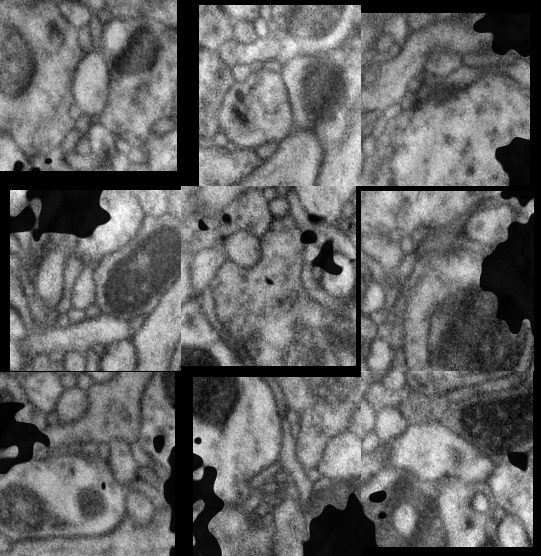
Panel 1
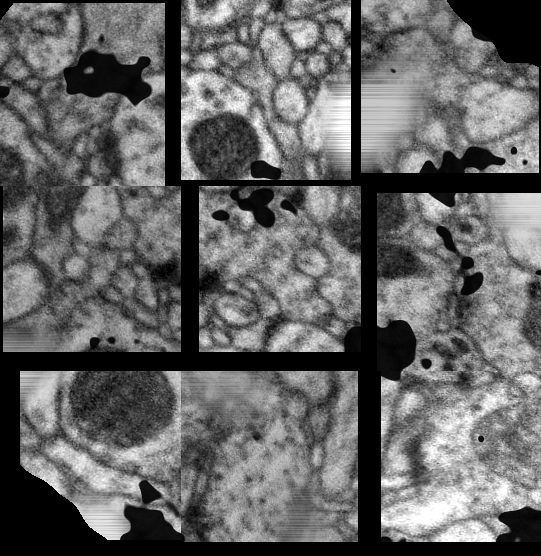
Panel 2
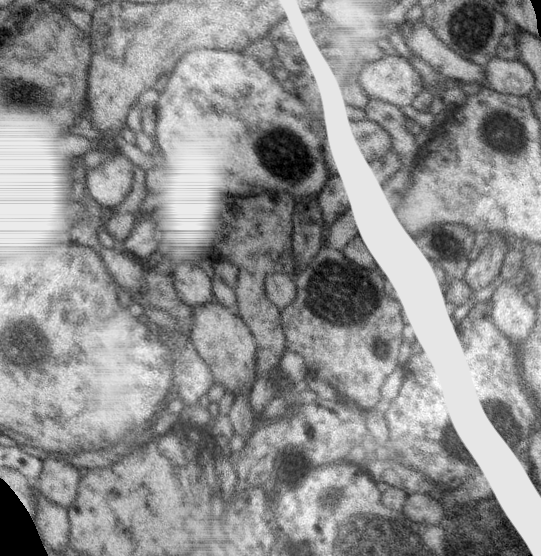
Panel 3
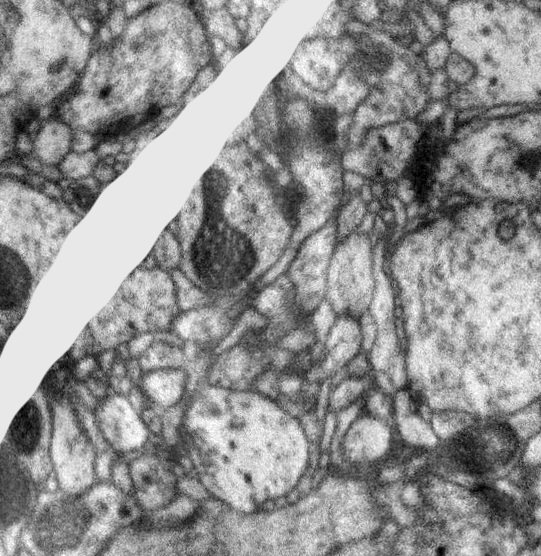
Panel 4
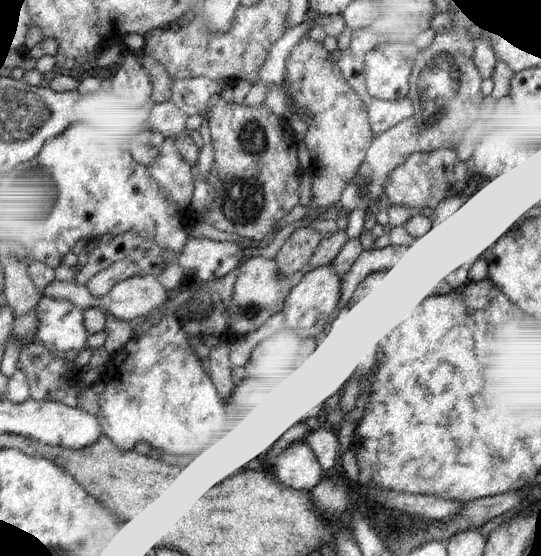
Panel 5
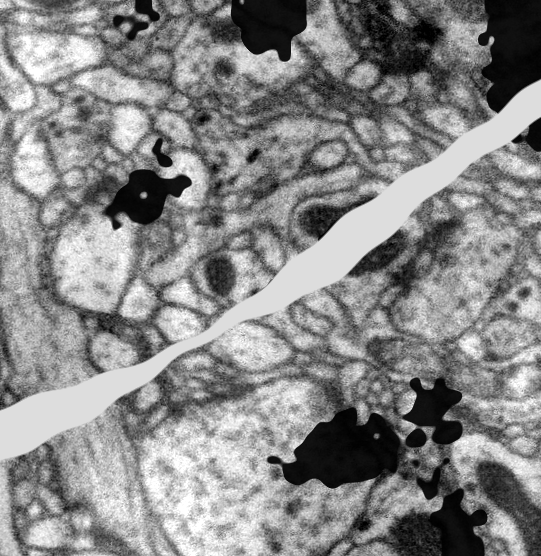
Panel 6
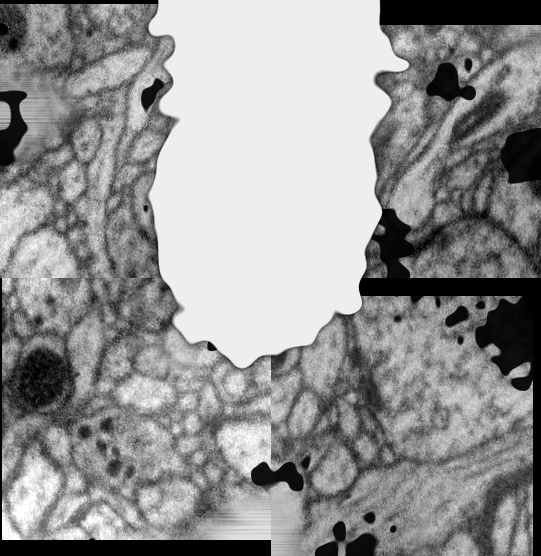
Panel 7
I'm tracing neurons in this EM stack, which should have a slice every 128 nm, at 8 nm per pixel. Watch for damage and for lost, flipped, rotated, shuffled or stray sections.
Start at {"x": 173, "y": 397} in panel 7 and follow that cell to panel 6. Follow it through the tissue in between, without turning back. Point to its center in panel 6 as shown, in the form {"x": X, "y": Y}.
{"x": 129, "y": 124}

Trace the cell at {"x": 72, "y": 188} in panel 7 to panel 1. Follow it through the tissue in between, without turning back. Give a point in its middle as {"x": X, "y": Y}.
{"x": 91, "y": 88}

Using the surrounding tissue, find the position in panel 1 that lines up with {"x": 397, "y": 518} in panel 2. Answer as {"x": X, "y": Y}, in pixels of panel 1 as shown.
{"x": 396, "y": 32}

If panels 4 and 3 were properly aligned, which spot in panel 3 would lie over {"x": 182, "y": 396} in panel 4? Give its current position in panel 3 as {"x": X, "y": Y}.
{"x": 312, "y": 156}

